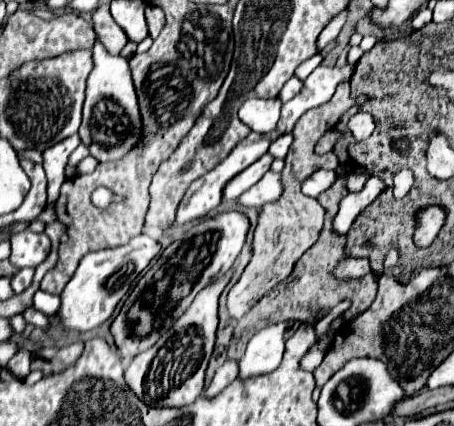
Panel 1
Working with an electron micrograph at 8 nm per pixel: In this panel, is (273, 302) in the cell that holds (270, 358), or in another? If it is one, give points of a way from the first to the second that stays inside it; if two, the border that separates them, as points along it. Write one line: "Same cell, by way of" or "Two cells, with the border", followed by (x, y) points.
Two cells, with the border (238, 362), (243, 357), (249, 340), (259, 330), (270, 326), (272, 323), (286, 321), (300, 321), (301, 324)

